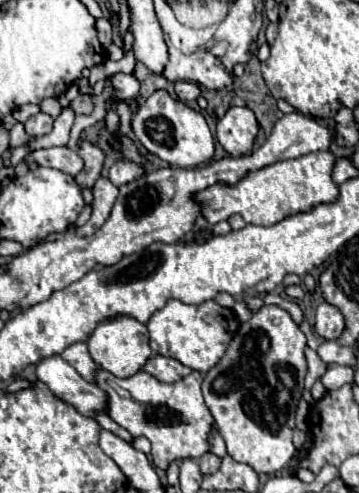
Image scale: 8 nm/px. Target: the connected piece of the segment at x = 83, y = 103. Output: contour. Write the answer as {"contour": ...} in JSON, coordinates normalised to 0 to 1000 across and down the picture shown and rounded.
{"contour":[[[220,193],[214,201],[203,201],[192,209],[192,217],[220,233],[220,229],[253,229],[259,225],[259,209],[253,209],[253,193]]]}

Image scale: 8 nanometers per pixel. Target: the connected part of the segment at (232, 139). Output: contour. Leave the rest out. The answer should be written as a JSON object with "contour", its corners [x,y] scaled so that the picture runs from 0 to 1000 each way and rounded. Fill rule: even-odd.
{"contour":[[[638,217],[638,225],[604,245],[604,282],[649,318],[699,306],[716,266],[721,249],[694,217]]]}

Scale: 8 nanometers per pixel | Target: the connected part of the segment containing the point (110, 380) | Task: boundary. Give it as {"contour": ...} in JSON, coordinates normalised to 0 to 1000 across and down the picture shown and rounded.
{"contour":[[[292,748],[270,753],[270,781],[304,801],[304,846],[348,866],[365,882],[409,886],[421,895],[426,943],[454,955],[465,955],[471,939],[482,935],[554,931],[582,915],[577,886],[593,862],[593,846],[565,817],[560,769],[565,761],[538,753],[515,769],[465,781],[404,753],[387,753],[354,769],[331,769]]]}

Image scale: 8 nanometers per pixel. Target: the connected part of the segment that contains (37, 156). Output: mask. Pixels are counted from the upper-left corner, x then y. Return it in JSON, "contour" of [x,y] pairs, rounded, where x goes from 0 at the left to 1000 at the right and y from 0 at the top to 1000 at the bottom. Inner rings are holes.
{"contour":[[[136,298],[136,302],[81,306],[64,318],[64,327],[103,331],[109,339],[148,339],[187,355],[214,355],[214,347],[226,347],[226,339],[231,339],[226,318],[209,306],[198,306],[192,298]]]}

